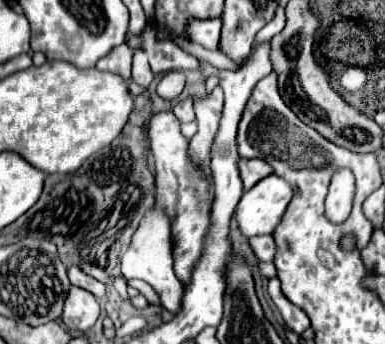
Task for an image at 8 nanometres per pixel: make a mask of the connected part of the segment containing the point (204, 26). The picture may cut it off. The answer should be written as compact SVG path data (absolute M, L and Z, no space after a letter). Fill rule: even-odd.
M189 18L185 24L185 36L189 42L201 44L205 48L217 50L217 38L219 38L221 22L219 18L207 18L207 20L197 20Z

